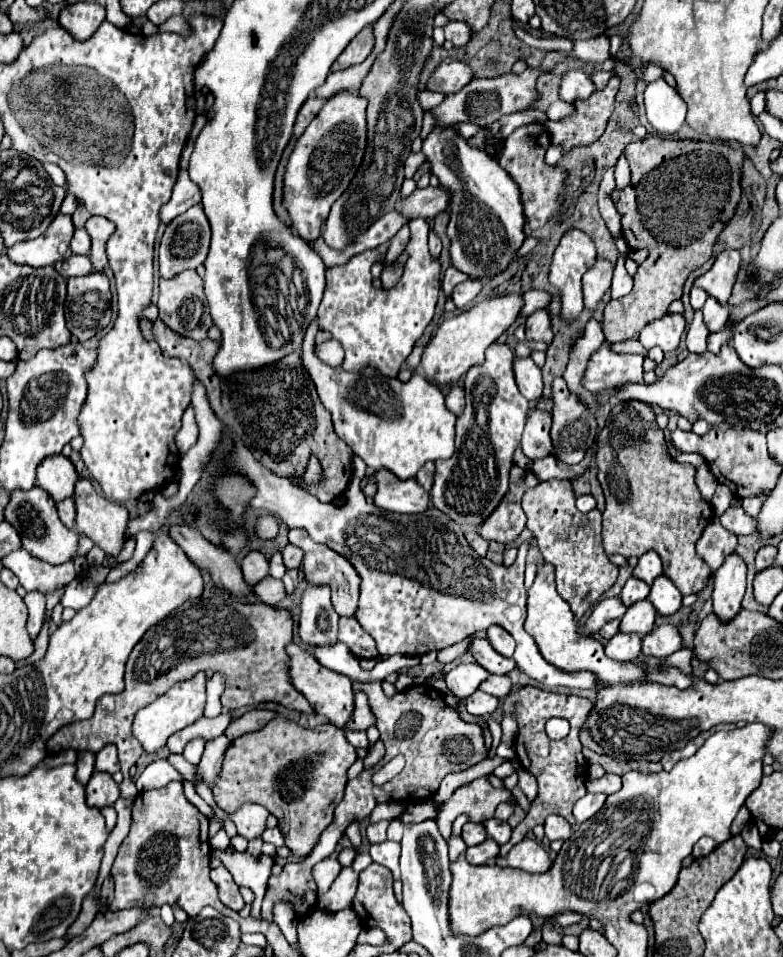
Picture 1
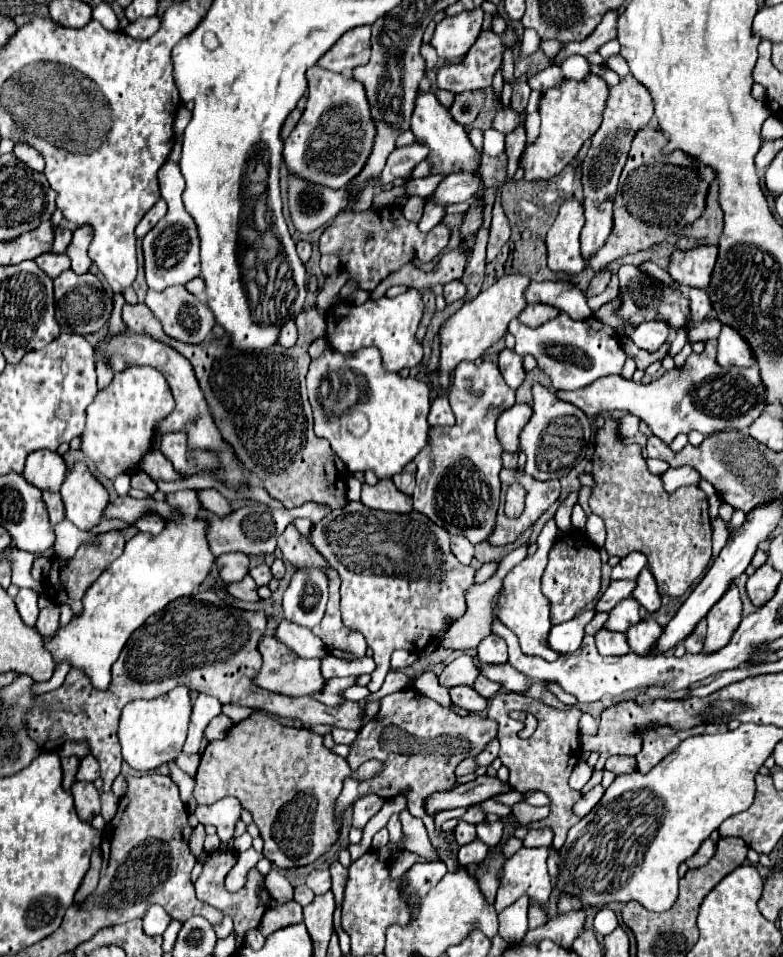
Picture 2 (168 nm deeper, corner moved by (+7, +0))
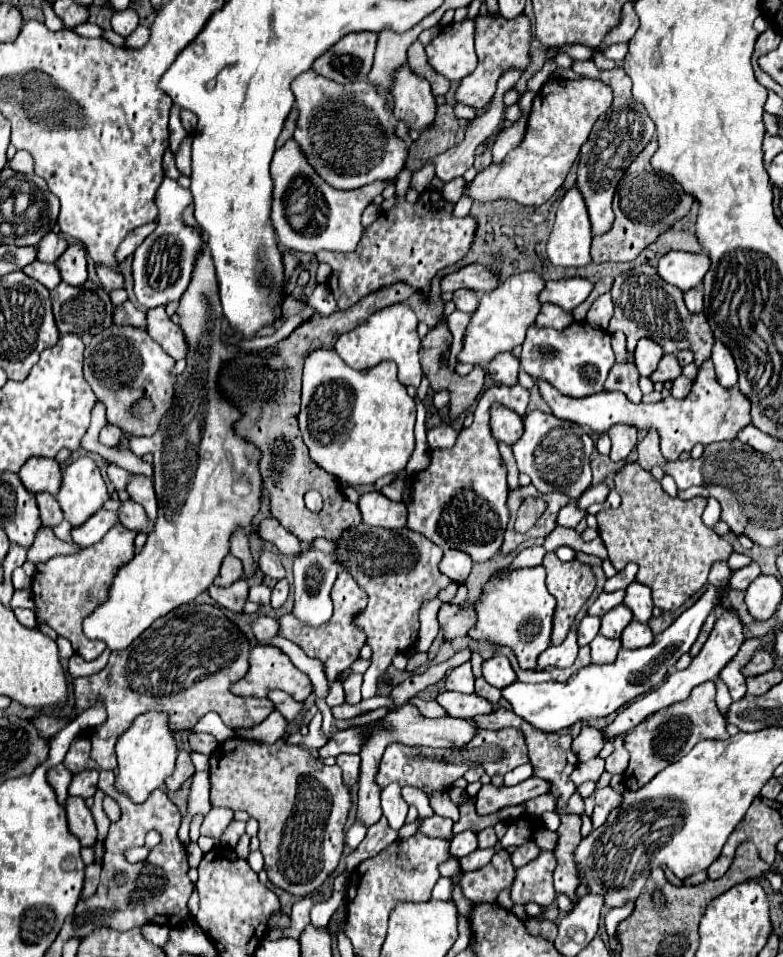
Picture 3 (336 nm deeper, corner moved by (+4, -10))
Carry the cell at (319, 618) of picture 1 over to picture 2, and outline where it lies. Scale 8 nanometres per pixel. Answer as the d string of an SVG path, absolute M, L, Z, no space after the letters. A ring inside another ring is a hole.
M299 567L283 593L285 619L313 629L325 615L327 605L327 583L325 571L315 567Z

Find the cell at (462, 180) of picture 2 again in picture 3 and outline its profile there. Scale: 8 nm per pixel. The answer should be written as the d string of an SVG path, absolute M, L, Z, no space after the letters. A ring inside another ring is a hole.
M550 79L536 95L530 117L528 117L528 129L524 135L524 141L510 151L510 155L504 159L502 165L490 165L488 169L480 171L474 181L466 183L464 193L474 201L474 203L488 203L496 199L514 199L522 205L542 205L546 203L556 189L564 183L572 163L580 155L582 143L586 143L594 123L610 111L612 103L612 91L608 85L596 79Z

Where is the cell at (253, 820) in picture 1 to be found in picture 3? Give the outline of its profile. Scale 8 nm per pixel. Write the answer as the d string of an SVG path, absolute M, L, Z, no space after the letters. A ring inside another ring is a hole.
M214 807L214 809L204 817L204 823L202 823L202 827L200 827L200 833L206 835L206 837L220 839L232 819L234 819L234 811L232 811L232 809L216 809L216 807Z

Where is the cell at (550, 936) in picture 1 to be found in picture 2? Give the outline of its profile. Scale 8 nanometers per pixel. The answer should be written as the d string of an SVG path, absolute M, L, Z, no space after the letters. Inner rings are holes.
M521 847L511 859L505 861L503 879L495 899L497 913L513 905L523 895L535 899L541 905L547 905L551 895L547 857L549 847L537 847L537 849Z

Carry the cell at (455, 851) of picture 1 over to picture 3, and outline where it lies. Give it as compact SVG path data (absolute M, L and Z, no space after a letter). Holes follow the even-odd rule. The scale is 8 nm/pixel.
M433 793L432 797L429 797L430 806L434 813L450 818L453 822L457 822L459 819L459 808L453 803L447 793Z

